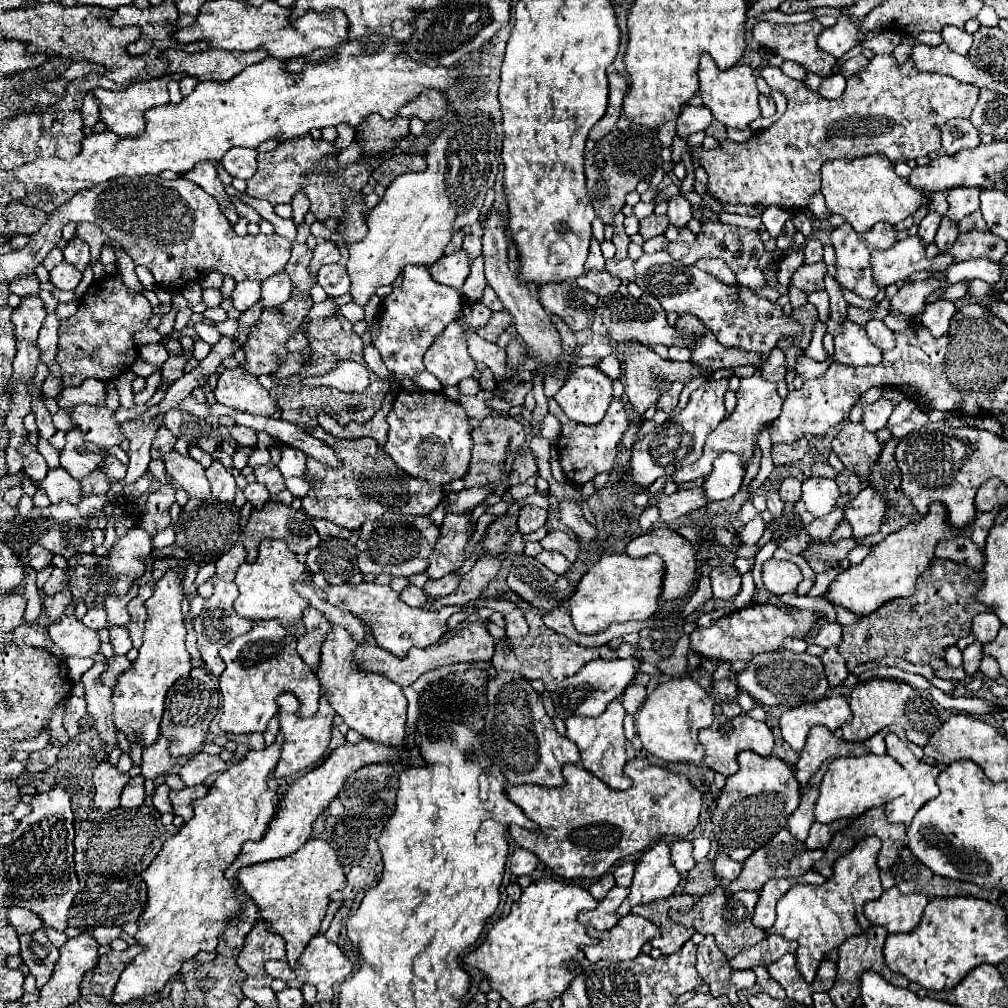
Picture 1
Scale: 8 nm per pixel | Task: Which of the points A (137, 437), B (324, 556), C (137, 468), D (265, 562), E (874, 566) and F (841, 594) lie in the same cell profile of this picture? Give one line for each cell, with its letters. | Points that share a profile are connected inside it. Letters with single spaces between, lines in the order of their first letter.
A C
B
D
E F

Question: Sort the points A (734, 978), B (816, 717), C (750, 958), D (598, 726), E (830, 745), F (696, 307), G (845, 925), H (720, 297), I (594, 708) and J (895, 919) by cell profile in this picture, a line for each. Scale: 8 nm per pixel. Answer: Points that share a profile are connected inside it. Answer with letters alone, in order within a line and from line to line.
A
B
C
D
E
F H
G
I
J

